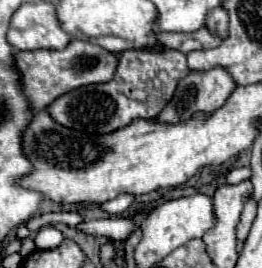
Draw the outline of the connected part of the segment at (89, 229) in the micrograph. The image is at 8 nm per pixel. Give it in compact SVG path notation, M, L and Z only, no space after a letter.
M105 218L105 220L85 220L77 226L71 226L77 232L89 234L89 236L107 236L113 240L127 240L127 236L135 230L133 218Z

